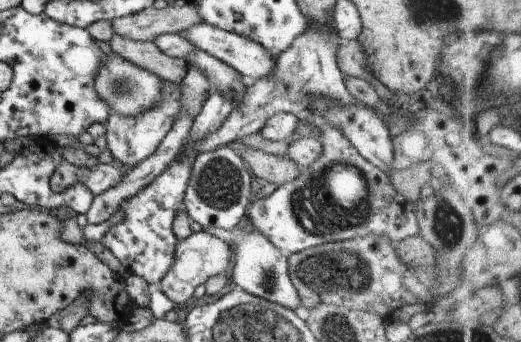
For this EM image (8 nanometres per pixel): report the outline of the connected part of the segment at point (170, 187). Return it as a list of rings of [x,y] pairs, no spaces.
[[[212,90],[202,111],[196,115],[180,154],[152,183],[148,183],[134,197],[120,205],[118,212],[124,213],[124,219],[106,231],[101,243],[120,261],[127,274],[142,277],[146,283],[156,285],[172,266],[174,251],[179,241],[172,231],[173,222],[183,205],[192,167],[198,155],[198,145],[206,139],[206,135],[212,135],[232,111],[232,99],[220,91]]]

